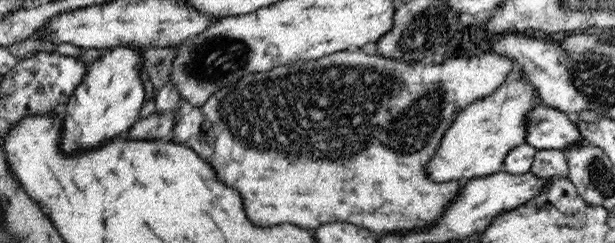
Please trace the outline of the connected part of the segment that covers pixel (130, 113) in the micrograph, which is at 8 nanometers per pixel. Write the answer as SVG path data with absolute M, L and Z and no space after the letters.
M116 47L93 62L85 79L76 87L62 109L63 135L60 149L66 154L82 152L82 148L100 148L114 136L127 132L139 121L145 91L138 68L142 66L140 49Z

